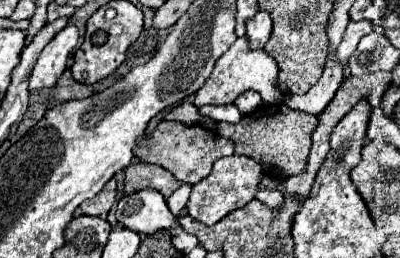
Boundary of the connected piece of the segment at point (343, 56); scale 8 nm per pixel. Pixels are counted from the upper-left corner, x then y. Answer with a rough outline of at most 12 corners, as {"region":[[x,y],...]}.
{"region":[[366,20],[350,22],[336,60],[346,66],[360,38],[376,26]]}

